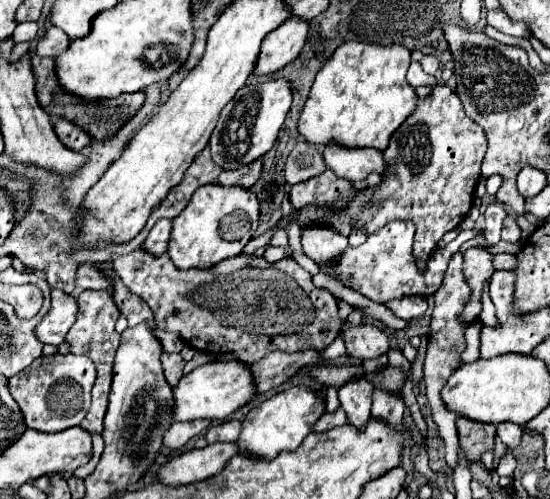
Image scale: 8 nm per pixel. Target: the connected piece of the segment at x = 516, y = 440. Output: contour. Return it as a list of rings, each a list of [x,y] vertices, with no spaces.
[[[500,423],[500,425],[498,425],[498,437],[502,439],[502,443],[504,443],[508,449],[518,447],[523,433],[522,426],[514,423]]]

